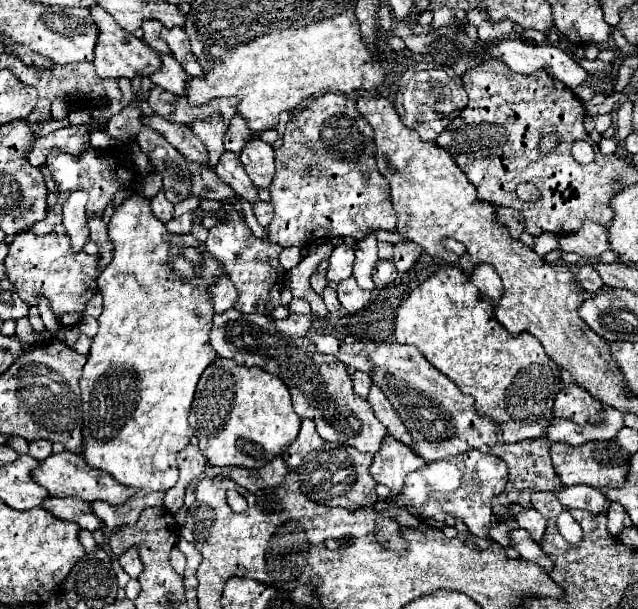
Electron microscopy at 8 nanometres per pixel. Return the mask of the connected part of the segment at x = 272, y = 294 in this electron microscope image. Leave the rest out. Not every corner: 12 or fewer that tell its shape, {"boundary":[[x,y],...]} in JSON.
{"boundary":[[230,213],[206,239],[240,313],[272,315],[286,271],[280,245]]}

